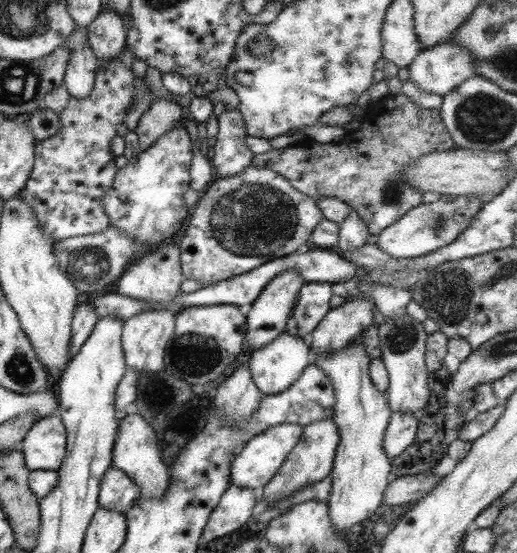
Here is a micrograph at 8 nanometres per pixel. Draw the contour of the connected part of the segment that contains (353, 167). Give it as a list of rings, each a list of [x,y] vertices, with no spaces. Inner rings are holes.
[[[397,93],[393,95],[392,98],[388,98],[388,100],[382,100],[382,102],[374,102],[374,106],[372,106],[372,112],[370,112],[370,116],[368,116],[368,118],[363,118],[361,120],[361,123],[361,126],[355,131],[345,131],[344,138],[340,143],[319,144],[313,142],[309,138],[306,138],[299,144],[295,144],[287,148],[280,148],[278,150],[272,148],[272,150],[268,150],[268,152],[264,152],[264,154],[253,154],[251,165],[254,168],[269,168],[270,170],[273,170],[274,172],[276,172],[276,174],[283,176],[298,192],[315,200],[316,198],[322,198],[323,196],[341,200],[342,202],[344,202],[344,204],[347,204],[351,208],[351,210],[354,211],[354,213],[356,213],[356,215],[358,215],[358,217],[366,224],[369,234],[378,235],[380,234],[380,232],[382,232],[382,230],[384,230],[384,228],[390,227],[390,225],[396,223],[406,212],[408,212],[408,210],[411,210],[411,208],[414,208],[421,203],[421,193],[415,188],[413,189],[407,182],[405,182],[405,180],[403,180],[401,172],[405,171],[409,167],[409,164],[418,160],[420,156],[426,156],[434,152],[444,152],[456,147],[451,140],[451,136],[448,135],[448,132],[446,132],[446,128],[442,123],[442,118],[440,117],[439,110],[421,109],[420,107],[413,104],[411,100],[404,96],[404,94],[402,93]]]

